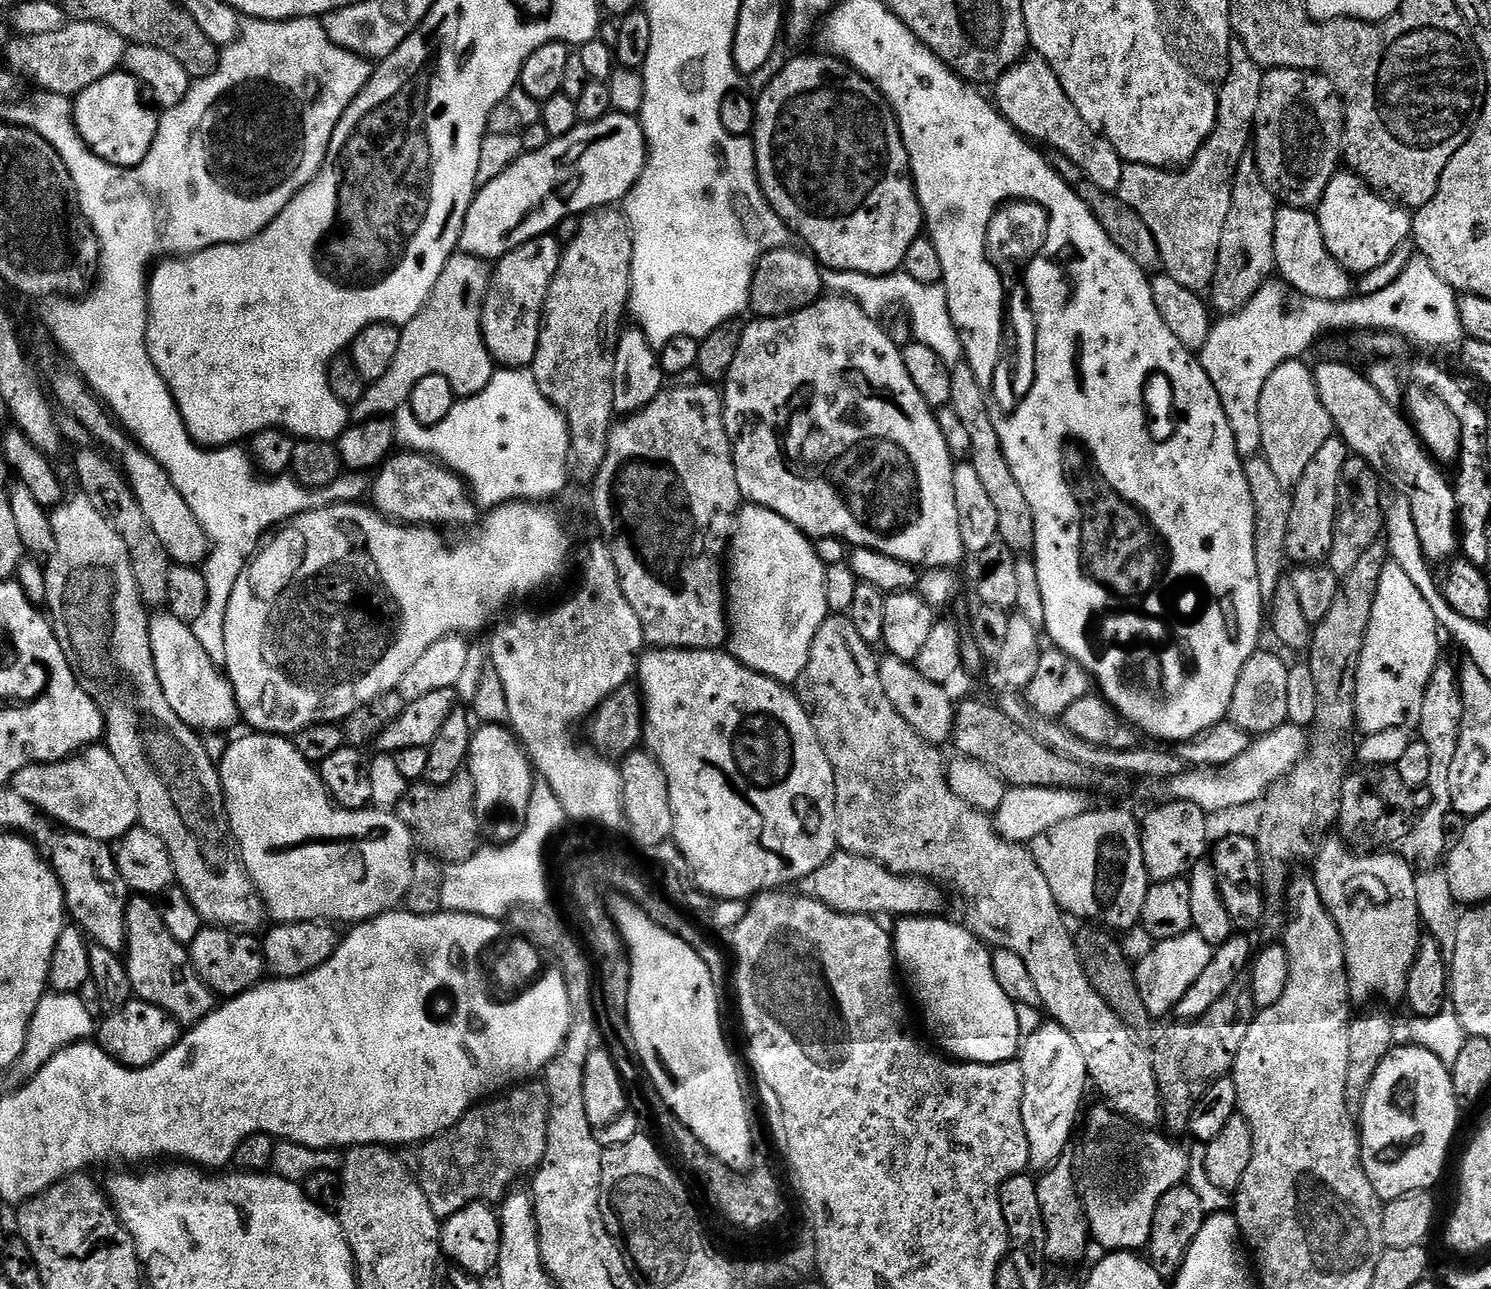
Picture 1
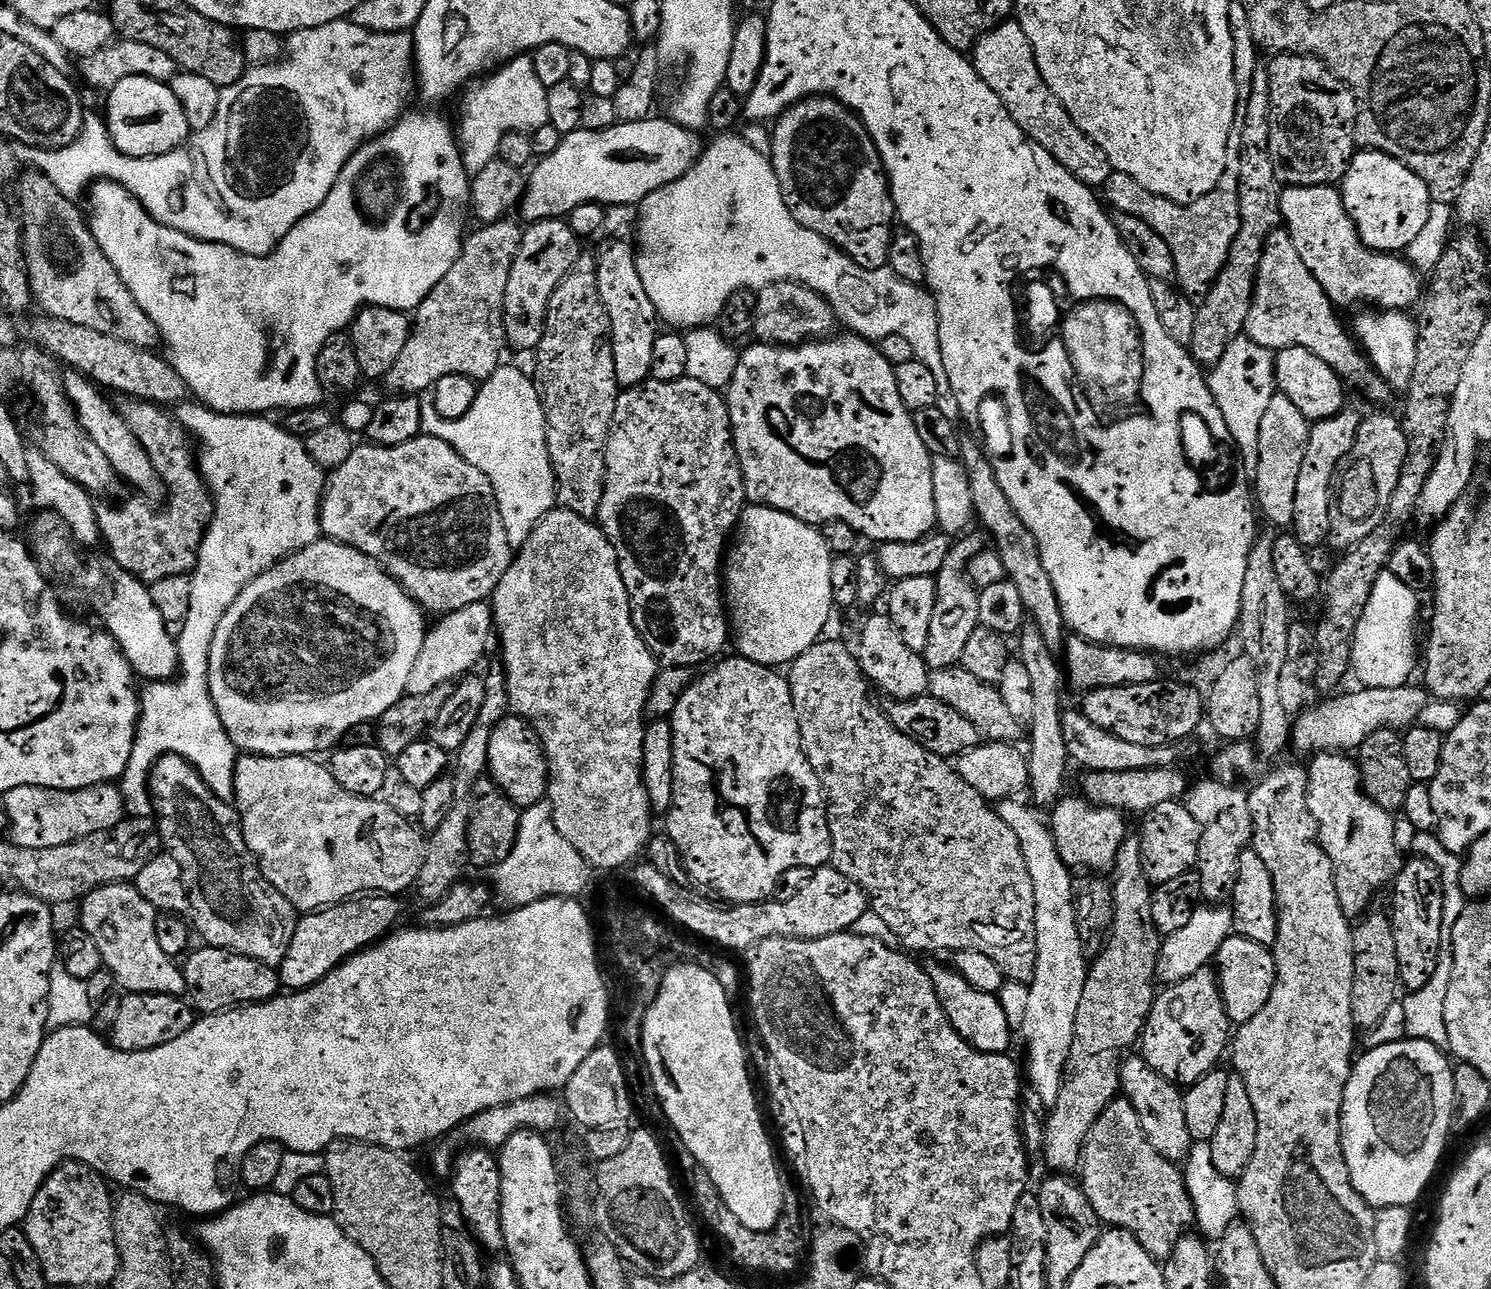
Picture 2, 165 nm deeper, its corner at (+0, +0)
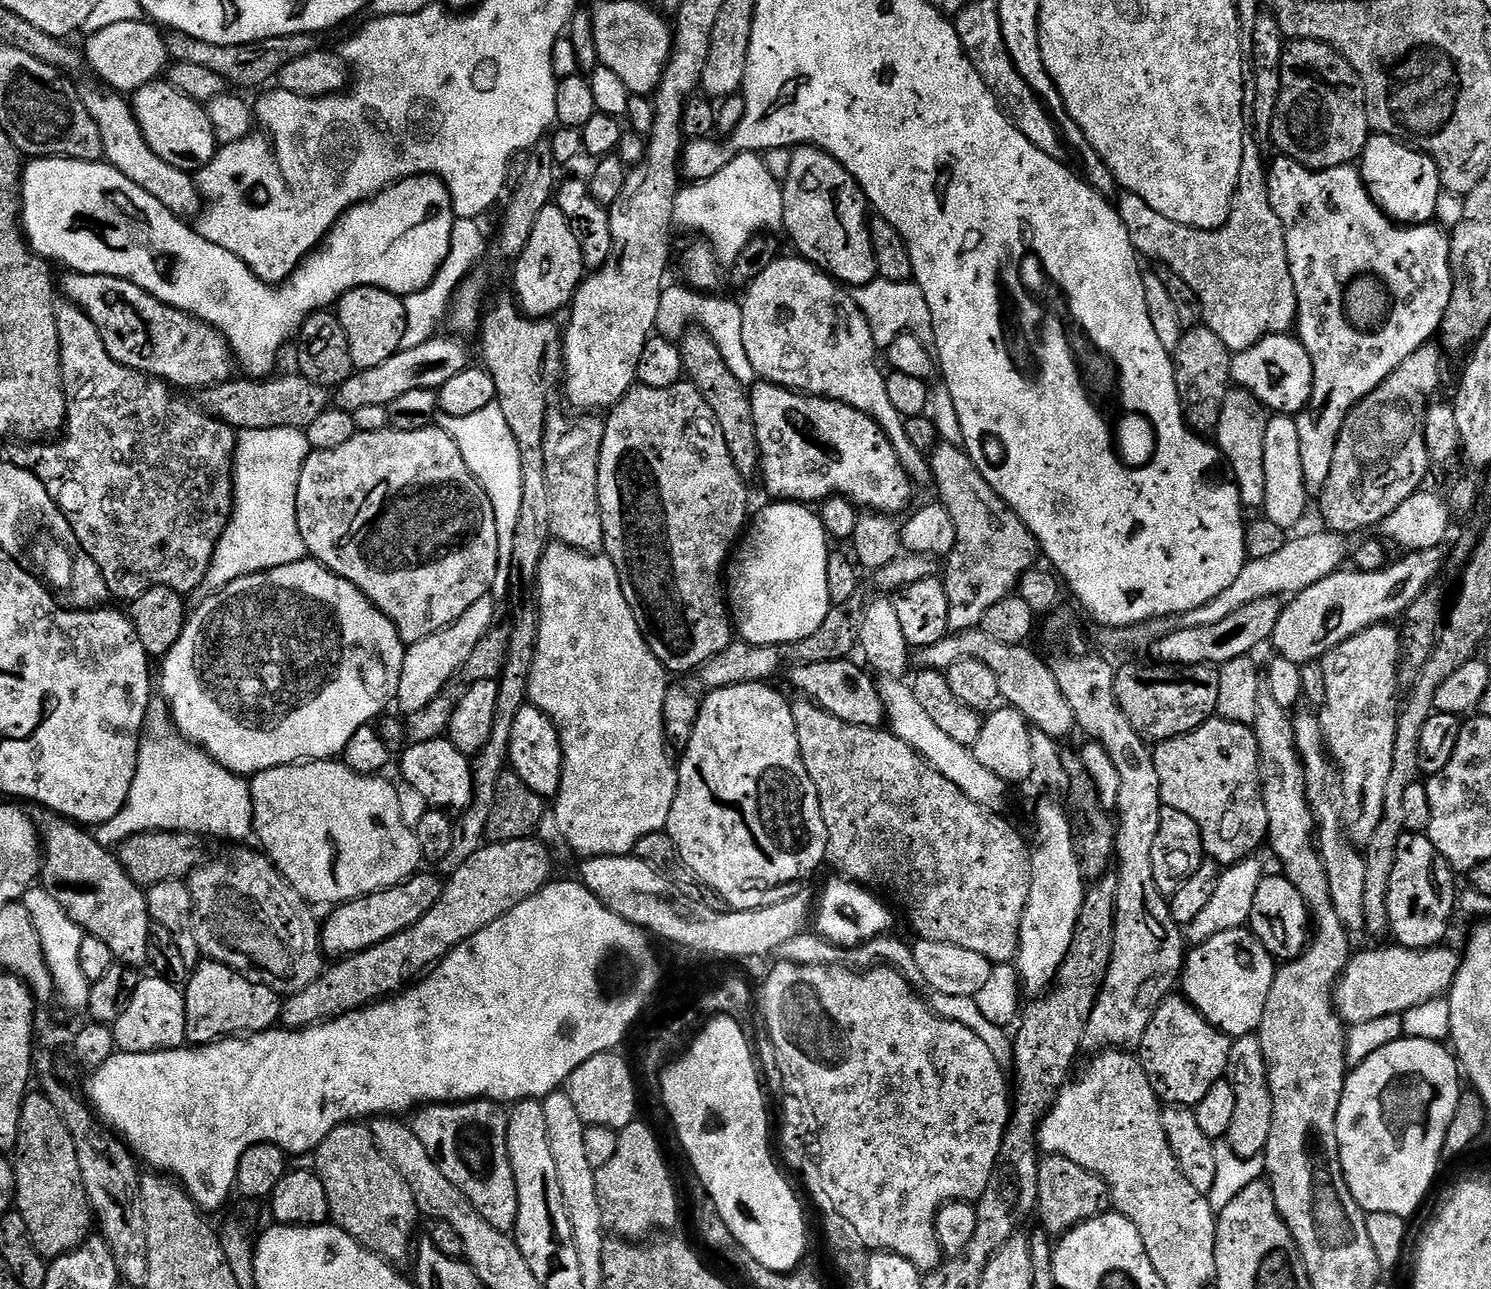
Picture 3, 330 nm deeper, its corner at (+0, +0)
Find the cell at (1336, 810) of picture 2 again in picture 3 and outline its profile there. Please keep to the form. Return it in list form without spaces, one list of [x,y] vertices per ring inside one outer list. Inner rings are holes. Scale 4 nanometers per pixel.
[[[1379,622],[1371,628],[1362,629],[1356,636],[1342,642],[1336,648],[1330,650],[1322,657],[1324,673],[1326,674],[1326,702],[1319,709],[1320,725],[1324,731],[1324,743],[1328,749],[1328,755],[1338,773],[1338,792],[1344,795],[1344,805],[1339,805],[1340,819],[1344,821],[1349,840],[1357,846],[1367,846],[1370,838],[1374,838],[1374,830],[1378,830],[1378,822],[1382,820],[1382,797],[1386,795],[1386,782],[1390,778],[1390,766],[1393,762],[1394,738],[1396,737],[1396,714],[1398,711],[1398,681],[1400,679],[1400,633],[1395,627],[1387,628],[1387,623]]]

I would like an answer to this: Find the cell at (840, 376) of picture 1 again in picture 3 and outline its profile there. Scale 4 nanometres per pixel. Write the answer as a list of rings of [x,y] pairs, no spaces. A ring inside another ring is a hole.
[[[756,382],[750,388],[752,398],[752,414],[754,416],[754,430],[758,436],[758,450],[760,451],[760,471],[759,479],[764,479],[764,488],[769,492],[769,497],[780,502],[823,502],[831,496],[845,496],[853,504],[864,510],[871,510],[881,514],[900,514],[900,511],[912,500],[912,490],[914,484],[908,478],[906,470],[903,469],[902,462],[899,461],[898,454],[894,452],[894,447],[887,440],[886,434],[867,414],[843,404],[842,401],[829,400],[825,396],[804,395],[803,392],[792,391],[781,385]]]

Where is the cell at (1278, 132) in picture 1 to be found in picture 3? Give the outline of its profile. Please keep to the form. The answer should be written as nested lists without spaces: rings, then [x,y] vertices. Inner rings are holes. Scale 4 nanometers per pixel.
[[[1288,40],[1284,45],[1284,53],[1280,63],[1280,93],[1276,103],[1276,113],[1272,119],[1270,140],[1273,145],[1276,143],[1277,149],[1275,151],[1281,156],[1289,156],[1294,162],[1301,164],[1303,168],[1311,168],[1313,172],[1321,172],[1331,168],[1355,165],[1360,157],[1364,155],[1364,147],[1368,144],[1369,135],[1370,129],[1368,126],[1368,111],[1364,101],[1364,88],[1360,85],[1358,74],[1352,69],[1350,62],[1346,62],[1346,58],[1339,56],[1329,44],[1323,44],[1317,40]]]

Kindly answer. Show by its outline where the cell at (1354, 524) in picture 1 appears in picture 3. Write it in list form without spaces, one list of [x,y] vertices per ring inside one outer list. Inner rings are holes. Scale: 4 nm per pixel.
[[[1435,343],[1422,345],[1382,386],[1350,410],[1338,434],[1338,446],[1334,446],[1330,478],[1318,497],[1327,531],[1349,534],[1383,525],[1384,519],[1421,491],[1420,483],[1429,479],[1424,423],[1430,398],[1444,380],[1443,354]]]

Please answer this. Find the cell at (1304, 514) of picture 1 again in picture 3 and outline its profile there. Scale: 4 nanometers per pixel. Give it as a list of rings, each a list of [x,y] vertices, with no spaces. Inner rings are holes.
[[[1277,155],[1276,161],[1271,161],[1268,168],[1268,193],[1270,202],[1274,206],[1274,214],[1284,227],[1286,238],[1286,258],[1290,266],[1290,278],[1294,282],[1296,291],[1296,322],[1295,331],[1302,346],[1306,346],[1306,354],[1310,354],[1310,362],[1314,366],[1314,382],[1308,404],[1297,412],[1294,419],[1298,426],[1298,447],[1302,453],[1302,478],[1306,482],[1306,490],[1309,497],[1319,497],[1320,491],[1326,486],[1326,478],[1330,478],[1330,465],[1334,462],[1334,446],[1338,446],[1338,434],[1350,414],[1350,410],[1362,398],[1370,395],[1410,354],[1414,354],[1424,344],[1429,343],[1439,333],[1440,323],[1446,314],[1446,306],[1450,306],[1450,294],[1452,293],[1452,267],[1450,266],[1450,236],[1440,224],[1429,222],[1426,224],[1413,224],[1405,226],[1389,220],[1382,209],[1370,198],[1370,194],[1364,185],[1364,179],[1360,177],[1360,169],[1356,166],[1331,168],[1321,172],[1313,172],[1311,168],[1303,168],[1298,162],[1294,162],[1289,156]]]

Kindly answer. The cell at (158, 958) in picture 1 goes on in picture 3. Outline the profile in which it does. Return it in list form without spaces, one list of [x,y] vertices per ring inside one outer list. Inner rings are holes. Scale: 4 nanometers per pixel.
[[[41,811],[38,831],[42,837],[42,887],[60,903],[62,910],[78,927],[90,936],[102,938],[114,954],[117,962],[142,966],[148,964],[148,939],[152,918],[148,915],[148,897],[145,889],[134,883],[119,859],[109,849],[96,841],[95,835],[73,821],[57,816],[55,812]]]

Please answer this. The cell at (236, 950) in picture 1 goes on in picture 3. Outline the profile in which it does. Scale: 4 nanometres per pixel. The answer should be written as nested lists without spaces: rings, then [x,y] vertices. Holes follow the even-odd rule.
[[[209,959],[197,964],[191,969],[188,983],[183,985],[182,991],[186,1002],[186,1034],[189,1045],[211,1044],[225,1038],[243,1038],[254,1032],[266,1032],[280,1024],[282,997],[273,988],[250,982],[243,974],[225,964]]]

